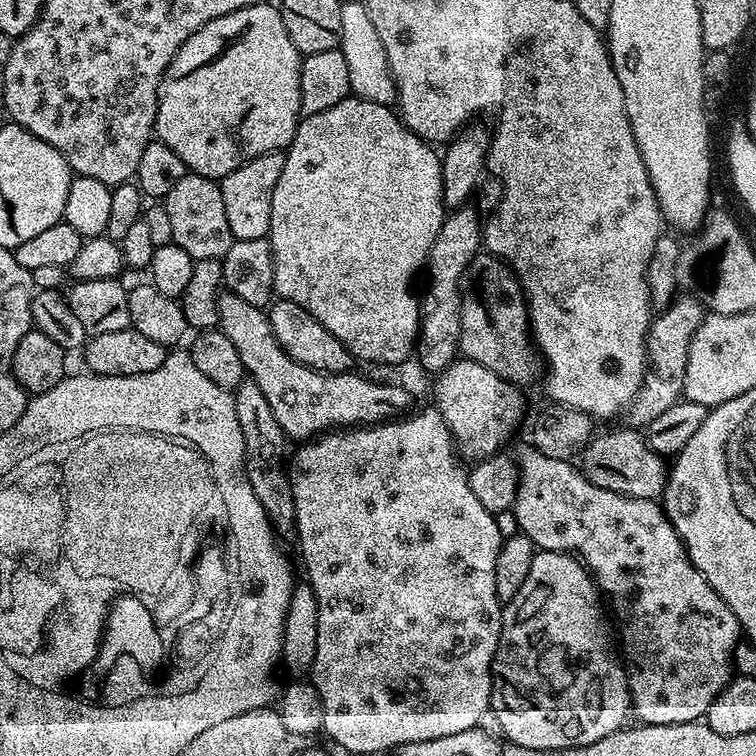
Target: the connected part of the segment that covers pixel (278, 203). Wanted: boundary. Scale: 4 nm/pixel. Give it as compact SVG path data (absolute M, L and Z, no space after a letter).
M350 94L345 100L338 102L338 106L322 110L322 114L304 116L284 152L282 178L278 178L278 186L274 186L274 202L270 210L270 230L266 238L272 243L275 295L282 300L298 302L302 310L306 310L322 326L326 326L326 330L330 330L330 334L334 334L338 342L345 344L357 361L369 360L372 364L402 363L407 356L413 355L416 337L420 334L420 305L417 297L412 297L412 279L419 268L421 271L425 267L430 246L434 246L434 238L438 238L438 230L446 215L442 198L443 185L437 149L427 140L415 136L389 105L370 102Z

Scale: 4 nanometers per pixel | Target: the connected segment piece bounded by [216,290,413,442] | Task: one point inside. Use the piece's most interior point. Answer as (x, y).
(305, 403)

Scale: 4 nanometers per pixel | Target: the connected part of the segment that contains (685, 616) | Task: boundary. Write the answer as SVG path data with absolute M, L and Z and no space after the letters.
M525 446L521 450L520 456L518 455L518 475L520 481L518 482L515 511L519 531L526 538L530 538L541 552L571 552L592 573L597 589L605 597L608 595L612 599L612 608L616 611L617 622L620 623L618 640L622 645L622 660L628 673L628 693L632 696L632 712L635 719L641 724L685 724L707 717L708 707L714 702L714 698L718 698L720 691L728 685L729 680L733 679L736 645L741 643L742 629L738 618L734 618L734 610L730 610L730 606L726 606L726 602L722 602L722 598L714 590L714 586L710 586L710 582L706 582L706 578L702 578L702 574L690 562L688 551L684 549L684 542L674 530L672 523L668 521L668 515L665 514L663 507L655 500L628 497L626 494L594 485L575 463L550 458L531 446Z

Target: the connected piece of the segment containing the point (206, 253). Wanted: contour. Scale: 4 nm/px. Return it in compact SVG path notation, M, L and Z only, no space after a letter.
M188 172L176 183L174 190L164 196L162 203L170 217L172 243L182 246L193 260L220 260L228 253L233 239L217 181Z

